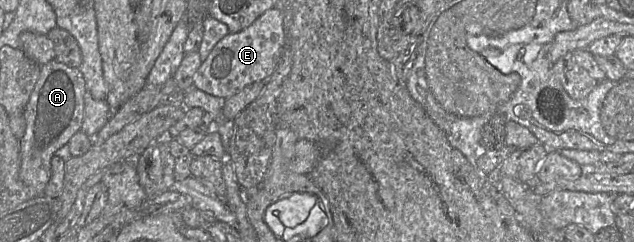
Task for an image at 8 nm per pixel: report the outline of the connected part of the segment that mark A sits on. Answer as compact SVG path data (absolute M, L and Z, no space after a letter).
M55 59L41 66L39 79L23 111L26 129L20 143L19 177L33 196L43 195L51 177L51 159L55 152L68 145L70 138L81 129L84 118L86 84L78 68Z

